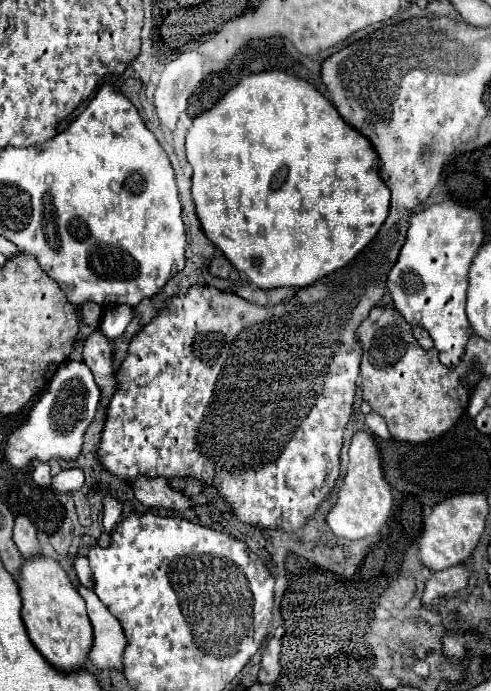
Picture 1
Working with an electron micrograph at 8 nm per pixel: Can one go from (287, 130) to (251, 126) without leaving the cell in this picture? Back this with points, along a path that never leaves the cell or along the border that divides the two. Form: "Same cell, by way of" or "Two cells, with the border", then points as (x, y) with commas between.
Same cell, by way of (270, 123)

